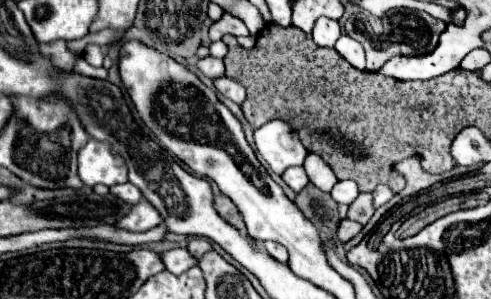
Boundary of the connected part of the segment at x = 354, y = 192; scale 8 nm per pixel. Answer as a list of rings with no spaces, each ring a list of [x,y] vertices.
[[[342,180],[338,182],[334,188],[332,188],[332,198],[338,202],[338,204],[352,204],[356,200],[356,196],[360,194],[358,186],[352,182],[352,180]]]

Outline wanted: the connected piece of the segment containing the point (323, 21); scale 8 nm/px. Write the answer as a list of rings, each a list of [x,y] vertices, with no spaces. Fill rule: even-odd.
[[[318,18],[312,30],[312,38],[318,46],[328,46],[332,48],[336,44],[336,40],[340,38],[342,30],[340,24],[336,20],[328,20],[328,18]]]

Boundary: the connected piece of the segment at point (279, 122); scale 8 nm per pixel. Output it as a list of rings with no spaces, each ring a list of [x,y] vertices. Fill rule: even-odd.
[[[284,118],[266,122],[254,132],[256,150],[268,162],[268,166],[282,176],[290,166],[302,166],[308,150],[298,138],[298,132]]]

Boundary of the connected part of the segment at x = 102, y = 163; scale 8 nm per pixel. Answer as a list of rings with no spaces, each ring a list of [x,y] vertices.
[[[90,138],[78,152],[78,174],[84,186],[122,184],[128,180],[128,168],[120,154],[112,152],[110,142]]]

